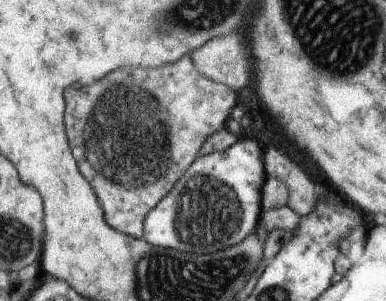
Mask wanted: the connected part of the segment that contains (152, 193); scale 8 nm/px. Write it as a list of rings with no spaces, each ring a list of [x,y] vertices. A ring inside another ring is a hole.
[[[186,54],[162,67],[144,69],[138,75],[132,75],[132,71],[124,67],[124,71],[112,71],[102,81],[89,86],[78,89],[68,86],[62,91],[62,97],[65,103],[65,137],[78,171],[94,190],[104,221],[112,229],[140,239],[143,235],[144,216],[170,191],[182,171],[192,163],[204,138],[224,128],[223,123],[236,105],[239,94],[202,75],[194,67],[191,56]]]

